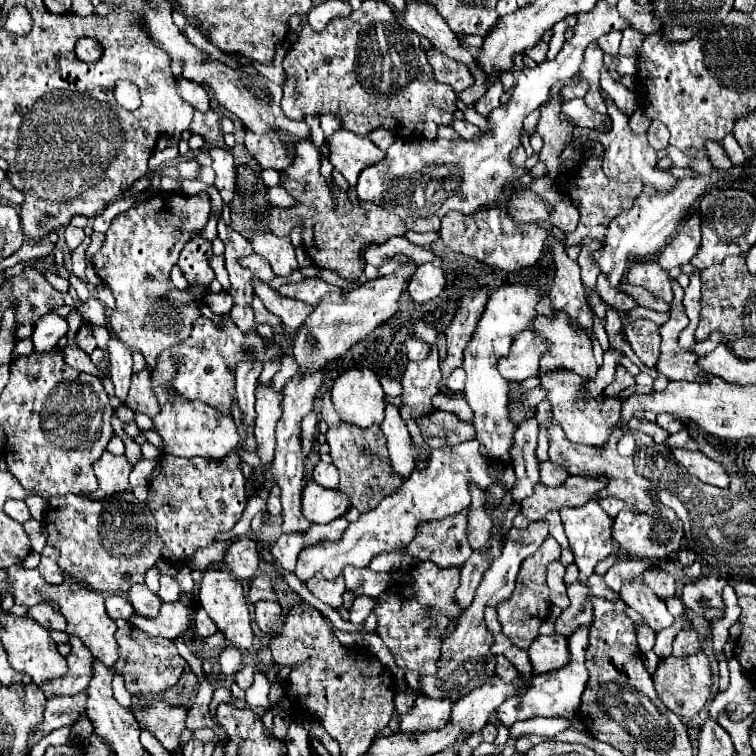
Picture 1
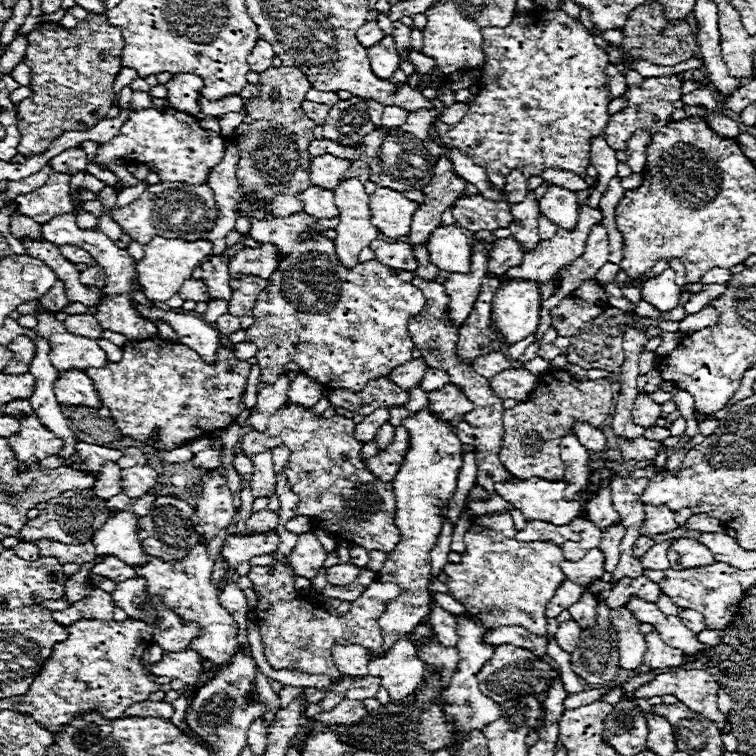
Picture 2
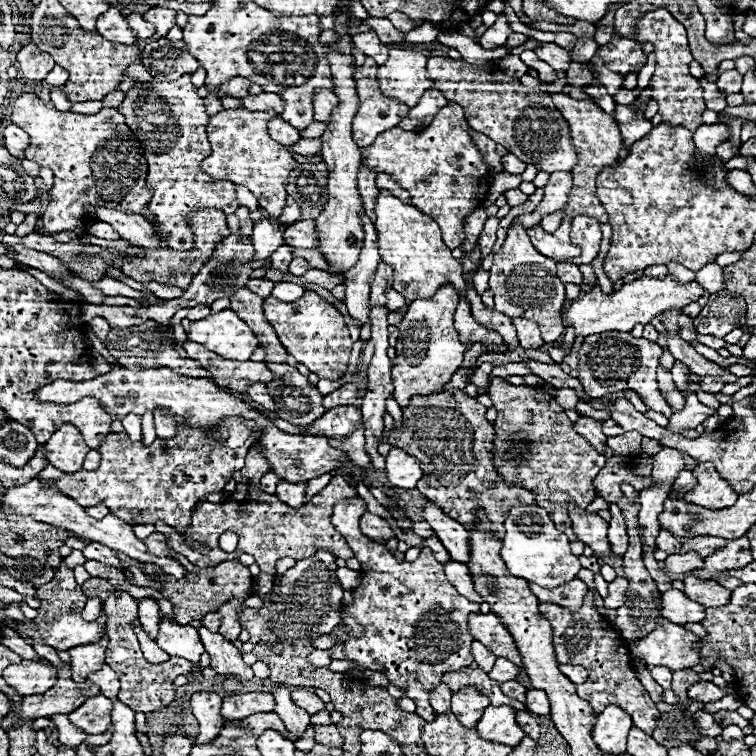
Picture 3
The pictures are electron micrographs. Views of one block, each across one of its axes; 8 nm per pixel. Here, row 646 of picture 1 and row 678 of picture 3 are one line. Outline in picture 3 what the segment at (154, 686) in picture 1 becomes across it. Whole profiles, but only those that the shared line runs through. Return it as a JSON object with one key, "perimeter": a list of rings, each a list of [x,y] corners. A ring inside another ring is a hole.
{"perimeter":[[[116,590],[110,598],[104,602],[106,614],[108,614],[108,648],[106,648],[106,664],[120,676],[122,692],[118,694],[120,702],[130,706],[134,712],[154,712],[154,708],[164,708],[172,700],[176,700],[176,686],[174,680],[180,674],[188,674],[192,670],[192,664],[188,660],[182,660],[178,656],[172,656],[164,664],[150,664],[144,660],[138,638],[134,634],[132,622],[138,618],[138,604],[128,592]]]}

